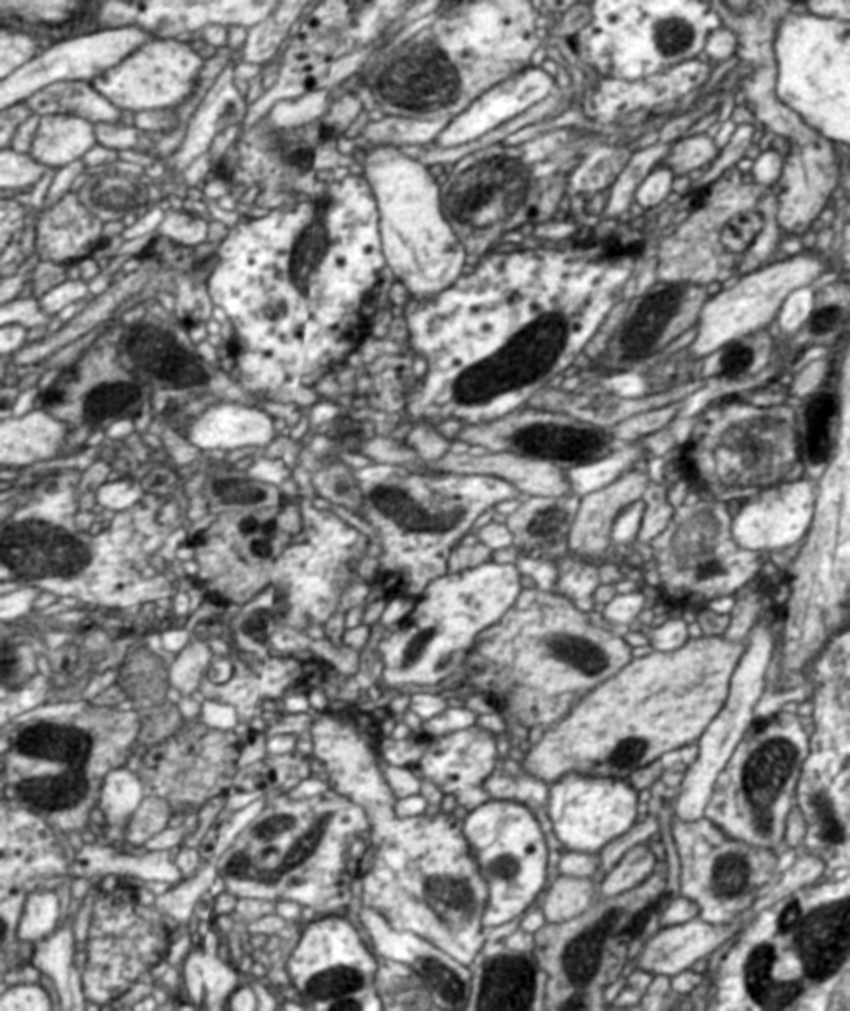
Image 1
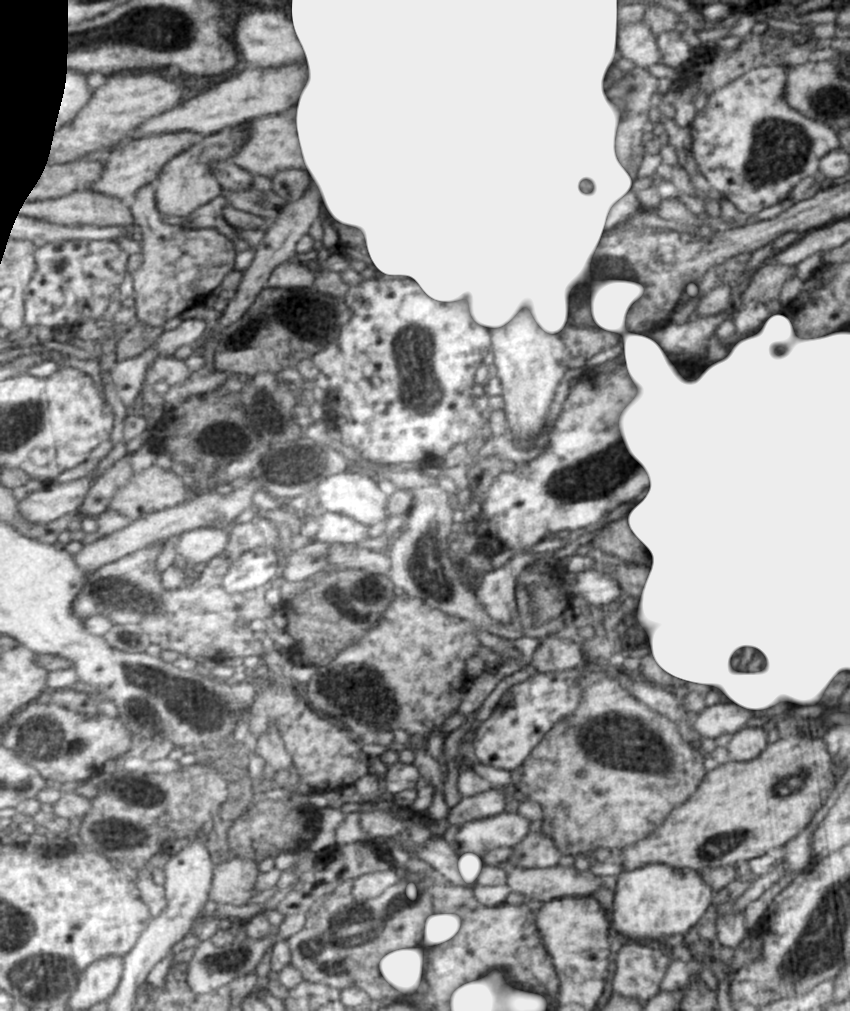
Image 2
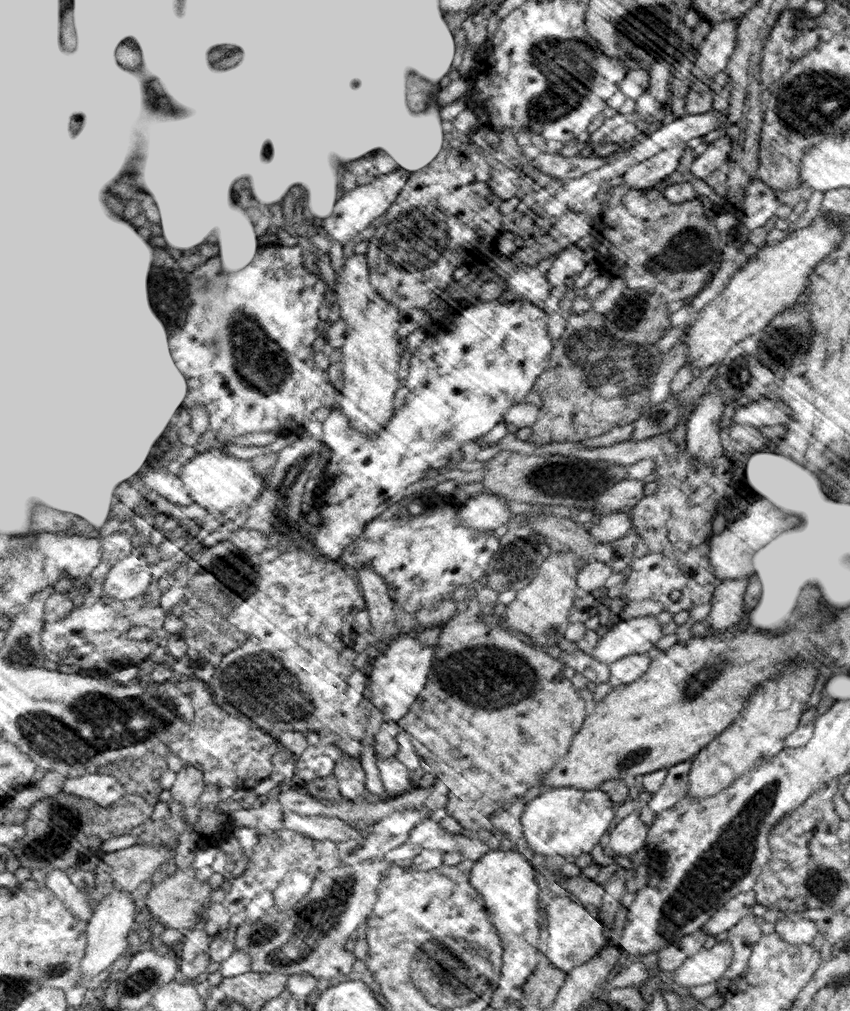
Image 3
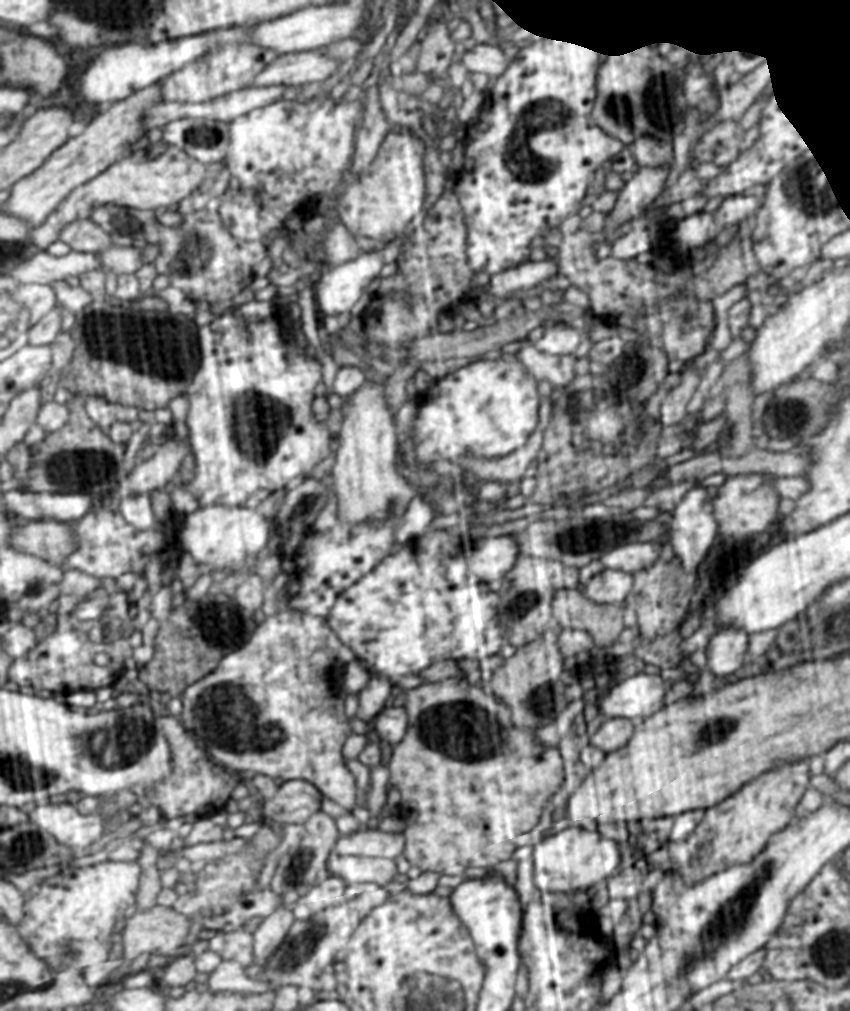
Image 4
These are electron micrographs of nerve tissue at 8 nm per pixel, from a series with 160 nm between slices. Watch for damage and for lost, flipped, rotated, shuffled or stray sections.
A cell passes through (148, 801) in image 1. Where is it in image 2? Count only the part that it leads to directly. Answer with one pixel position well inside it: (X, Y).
(235, 882)

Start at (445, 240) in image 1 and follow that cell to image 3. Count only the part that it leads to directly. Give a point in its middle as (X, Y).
(370, 353)

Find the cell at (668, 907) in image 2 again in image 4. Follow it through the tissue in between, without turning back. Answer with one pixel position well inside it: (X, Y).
(575, 860)

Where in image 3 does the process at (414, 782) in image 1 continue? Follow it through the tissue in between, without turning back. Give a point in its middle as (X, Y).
(328, 829)

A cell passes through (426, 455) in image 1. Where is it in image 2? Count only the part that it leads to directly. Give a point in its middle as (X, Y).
(498, 593)

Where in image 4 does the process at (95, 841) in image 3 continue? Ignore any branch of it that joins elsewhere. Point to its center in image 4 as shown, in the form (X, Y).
(26, 847)

